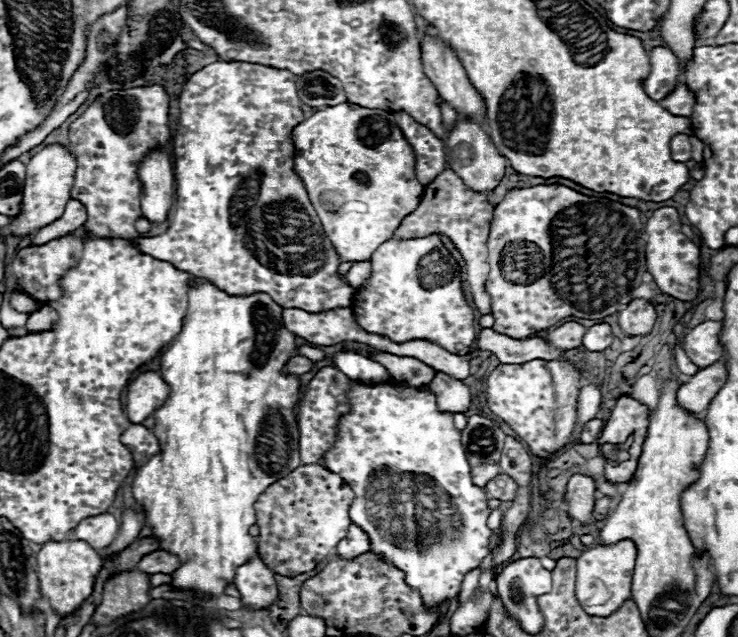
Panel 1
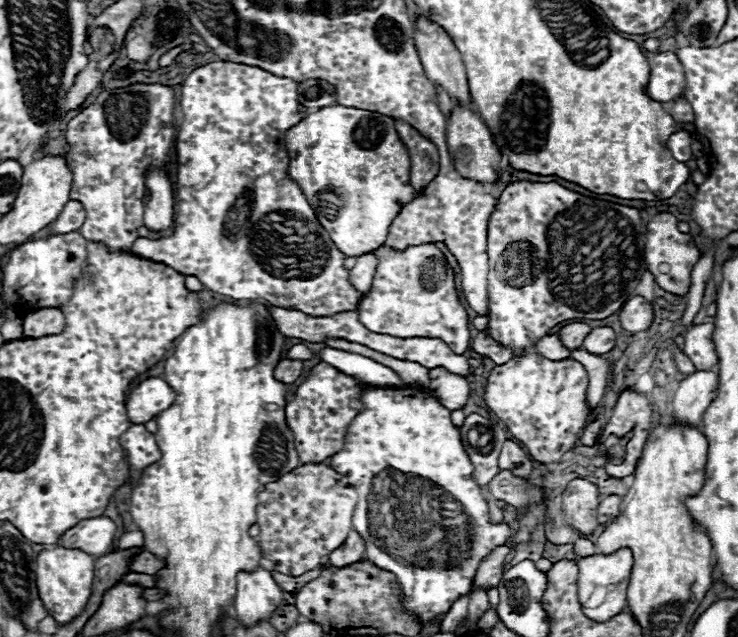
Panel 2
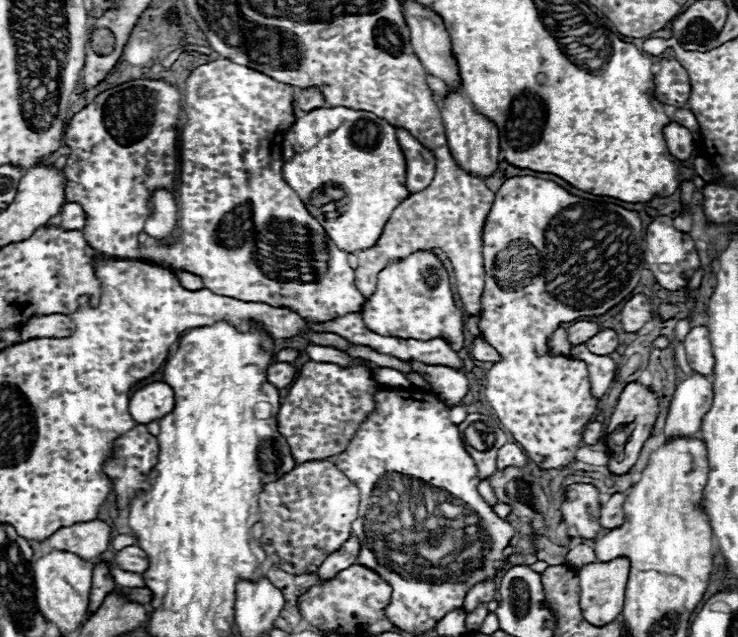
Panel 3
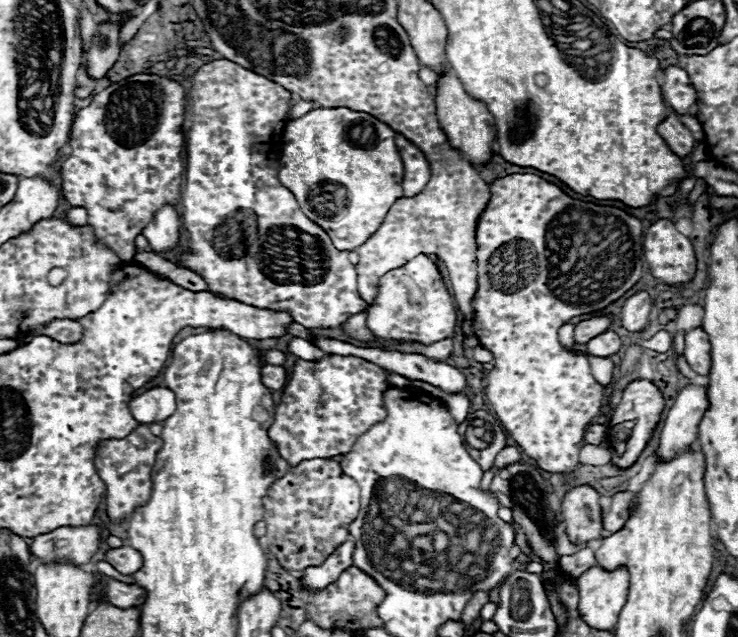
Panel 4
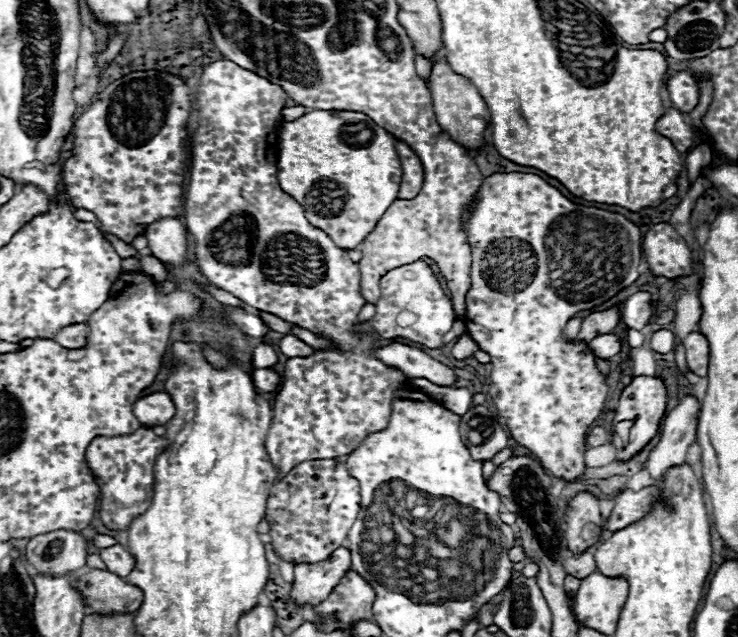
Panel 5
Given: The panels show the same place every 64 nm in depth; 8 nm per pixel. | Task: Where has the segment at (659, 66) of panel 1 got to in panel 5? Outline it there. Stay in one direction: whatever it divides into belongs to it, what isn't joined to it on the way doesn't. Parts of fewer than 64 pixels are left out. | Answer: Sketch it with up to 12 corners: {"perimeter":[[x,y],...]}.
{"perimeter":[[690,72],[674,74],[670,100],[680,112],[690,112],[700,98],[698,80]]}

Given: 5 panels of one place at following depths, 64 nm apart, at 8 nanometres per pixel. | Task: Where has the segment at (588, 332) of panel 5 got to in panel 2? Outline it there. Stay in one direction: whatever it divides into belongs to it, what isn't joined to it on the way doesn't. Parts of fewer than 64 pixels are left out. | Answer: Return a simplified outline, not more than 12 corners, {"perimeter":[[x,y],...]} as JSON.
{"perimeter":[[572,322],[560,330],[566,348],[582,346],[592,326]]}

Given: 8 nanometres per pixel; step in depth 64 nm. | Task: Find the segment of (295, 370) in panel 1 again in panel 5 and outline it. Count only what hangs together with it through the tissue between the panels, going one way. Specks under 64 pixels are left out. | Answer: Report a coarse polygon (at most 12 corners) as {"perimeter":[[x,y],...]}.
{"perimeter":[[270,368],[252,370],[254,388],[274,392],[280,376]]}

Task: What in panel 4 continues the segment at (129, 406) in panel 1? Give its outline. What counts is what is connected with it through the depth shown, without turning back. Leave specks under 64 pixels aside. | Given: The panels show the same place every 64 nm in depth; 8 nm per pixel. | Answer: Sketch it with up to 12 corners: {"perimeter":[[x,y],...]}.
{"perimeter":[[152,388],[130,402],[140,424],[164,422],[176,410],[174,392]]}

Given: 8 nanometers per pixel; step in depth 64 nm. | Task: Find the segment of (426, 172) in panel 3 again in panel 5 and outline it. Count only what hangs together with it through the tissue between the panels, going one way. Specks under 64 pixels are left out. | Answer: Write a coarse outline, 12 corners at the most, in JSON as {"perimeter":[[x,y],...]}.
{"perimeter":[[396,140],[402,160],[398,198],[410,200],[422,188],[424,170],[416,152]]}

